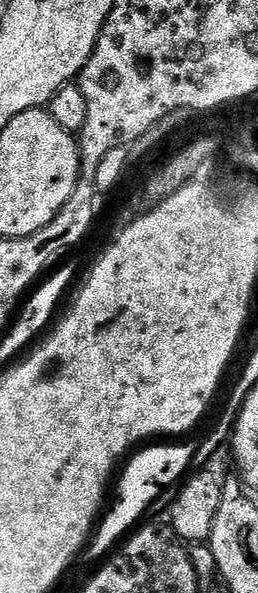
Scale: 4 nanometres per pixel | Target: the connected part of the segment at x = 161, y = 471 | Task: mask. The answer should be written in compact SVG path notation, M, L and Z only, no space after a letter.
M153 446L145 450L140 450L138 449L128 459L128 462L130 462L122 472L117 488L119 499L116 500L108 512L105 520L103 521L102 519L100 521L96 534L92 537L88 545L87 554L90 554L93 558L101 557L121 536L124 535L123 537L126 537L128 535L127 530L130 529L129 531L132 531L136 527L135 522L148 510L150 504L158 498L163 490L173 485L182 476L183 471L187 468L185 463L188 462L189 464L191 460L191 450L188 450L185 446Z

